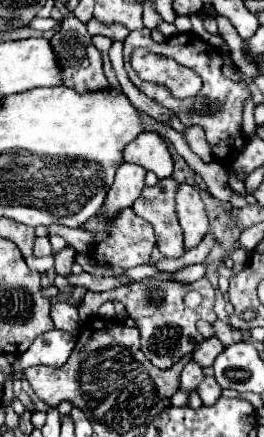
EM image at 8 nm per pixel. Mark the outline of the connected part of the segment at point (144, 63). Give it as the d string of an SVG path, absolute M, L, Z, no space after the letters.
M135 49L131 53L131 67L139 75L139 79L145 77L149 83L165 85L177 99L185 99L201 91L201 79L185 77L185 71L191 69L175 63L175 59L155 55L151 51Z

